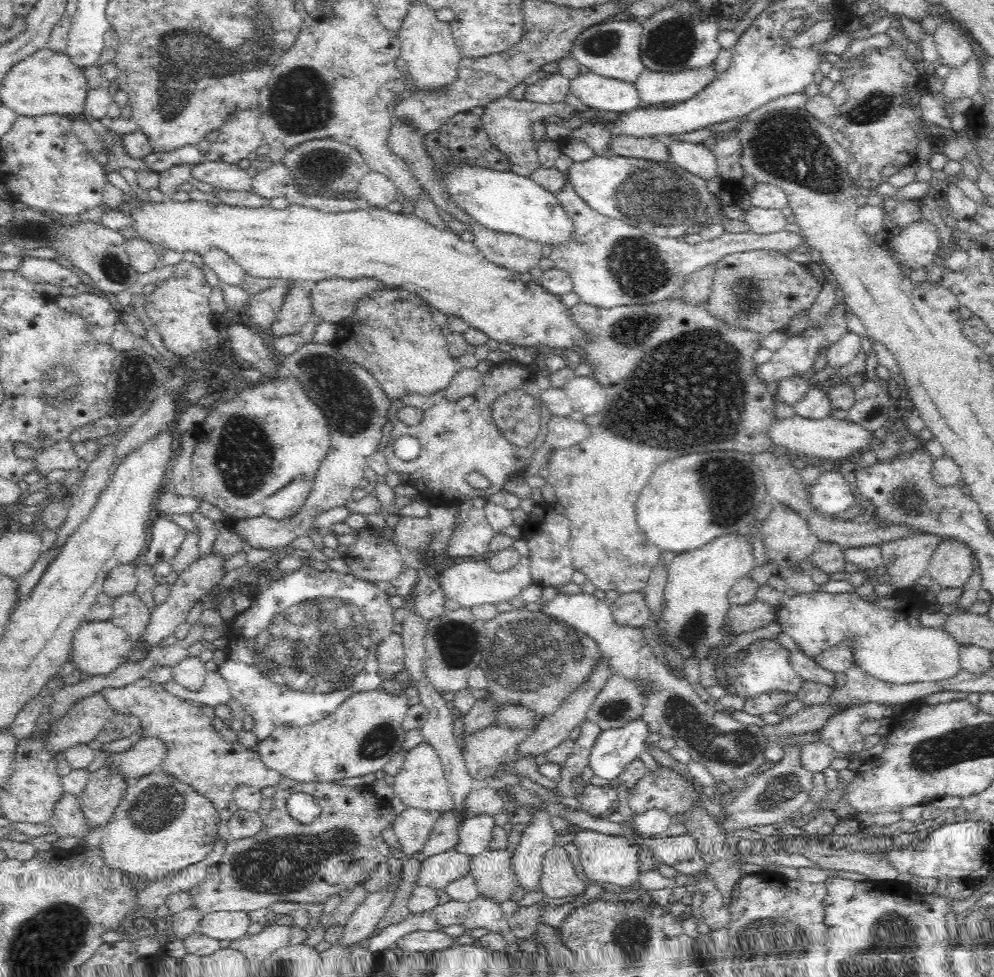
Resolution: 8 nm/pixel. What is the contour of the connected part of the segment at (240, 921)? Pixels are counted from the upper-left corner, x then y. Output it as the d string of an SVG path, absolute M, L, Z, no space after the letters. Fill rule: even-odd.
M222 911L205 914L197 930L216 940L235 941L248 934L252 923L246 911Z

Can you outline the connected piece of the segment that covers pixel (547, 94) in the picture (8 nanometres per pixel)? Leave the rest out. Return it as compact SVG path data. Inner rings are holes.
M559 72L546 75L536 84L526 88L524 99L538 104L562 102L571 92L571 79Z

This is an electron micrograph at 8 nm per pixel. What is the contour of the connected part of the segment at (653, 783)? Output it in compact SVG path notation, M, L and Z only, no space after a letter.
M666 767L657 773L650 771L628 795L629 805L635 815L659 808L671 816L673 824L680 823L680 814L686 814L696 804L700 804L698 798L698 792L688 780Z

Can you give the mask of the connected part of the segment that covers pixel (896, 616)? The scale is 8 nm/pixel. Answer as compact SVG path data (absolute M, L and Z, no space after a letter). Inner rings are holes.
M913 588L907 589L898 589L896 594L892 596L880 596L876 594L876 598L873 601L868 601L863 599L858 593L849 593L848 591L844 593L825 593L819 591L812 591L811 593L798 593L792 598L783 600L782 604L776 609L777 618L776 622L781 624L783 632L789 634L796 642L797 645L801 648L805 656L808 656L810 659L814 659L816 656L823 654L825 651L830 650L833 646L836 646L838 643L850 643L850 649L853 650L854 661L853 663L858 665L860 669L864 670L865 673L868 673L871 677L878 679L878 681L892 683L892 684L914 684L914 683L927 683L927 682L940 682L946 680L947 678L952 678L956 676L961 670L960 663L960 648L961 645L956 642L956 639L948 634L941 627L924 627L919 620L919 616L922 613L928 613L927 609L931 601L927 595L924 595L924 590L917 591Z

